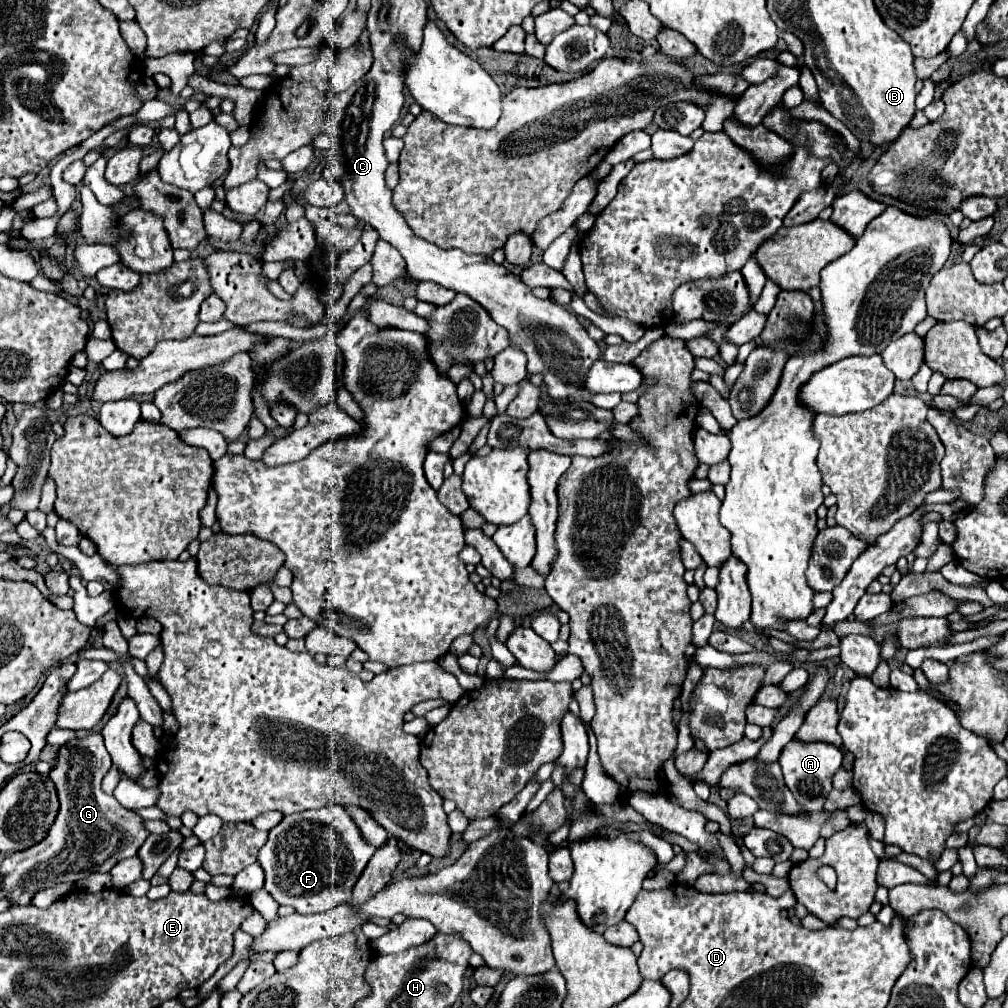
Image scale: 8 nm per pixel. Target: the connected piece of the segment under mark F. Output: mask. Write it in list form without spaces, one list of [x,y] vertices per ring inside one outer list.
[[[331,804],[285,816],[259,850],[259,864],[265,870],[265,890],[281,906],[293,906],[299,914],[315,914],[349,900],[349,892],[373,854],[375,846],[367,844],[345,808]]]

